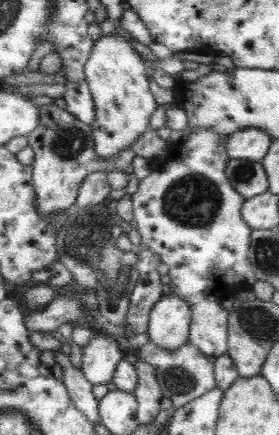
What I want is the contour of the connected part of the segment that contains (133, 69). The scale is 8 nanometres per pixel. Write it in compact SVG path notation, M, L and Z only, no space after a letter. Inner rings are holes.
M102 34L93 47L84 67L85 78L92 94L96 116L92 120L94 151L100 159L110 159L134 145L134 141L148 130L150 115L159 106L148 87L150 74L143 58L122 35Z

